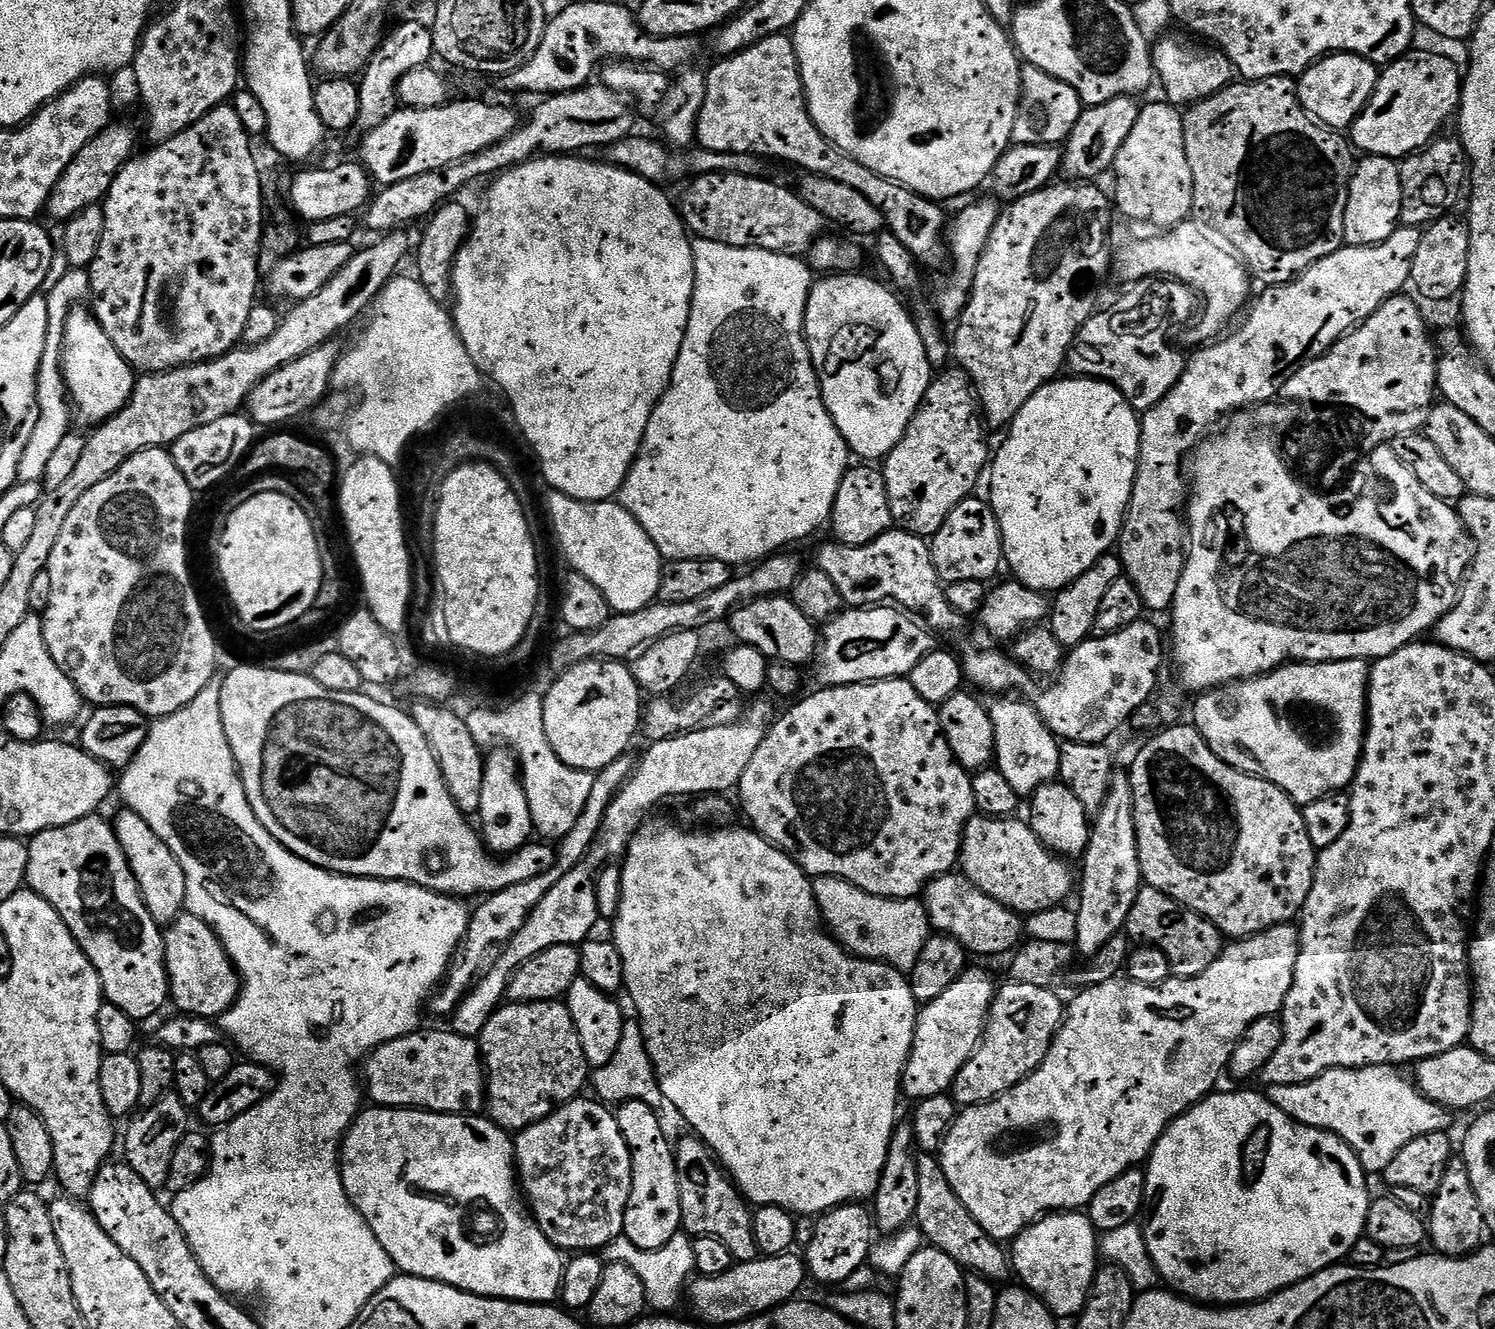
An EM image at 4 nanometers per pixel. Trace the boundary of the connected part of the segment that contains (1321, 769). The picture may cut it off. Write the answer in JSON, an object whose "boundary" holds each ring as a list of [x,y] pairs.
{"boundary":[[[1336,658],[1331,662],[1289,662],[1264,676],[1253,676],[1251,680],[1241,680],[1234,684],[1223,684],[1221,688],[1210,688],[1197,695],[1196,720],[1194,726],[1202,734],[1202,738],[1230,766],[1251,776],[1262,776],[1274,786],[1283,790],[1295,804],[1301,806],[1310,802],[1318,802],[1318,798],[1328,796],[1331,792],[1343,792],[1351,785],[1356,771],[1360,768],[1360,755],[1364,752],[1364,737],[1368,727],[1368,694],[1370,691],[1370,668],[1360,658]]]}

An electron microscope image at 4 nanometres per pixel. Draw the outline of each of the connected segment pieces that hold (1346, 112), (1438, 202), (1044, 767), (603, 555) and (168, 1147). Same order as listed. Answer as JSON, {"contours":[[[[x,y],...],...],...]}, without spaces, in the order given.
{"contours":[[[[1333,52],[1300,73],[1296,95],[1300,98],[1301,106],[1321,124],[1333,130],[1348,130],[1370,102],[1379,81],[1377,65],[1366,57],[1356,56],[1353,52]]],[[[1437,138],[1427,148],[1399,161],[1400,177],[1402,178],[1402,214],[1400,215],[1400,222],[1403,227],[1423,229],[1425,226],[1433,224],[1434,221],[1449,215],[1453,211],[1451,208],[1460,200],[1460,191],[1463,188],[1465,191],[1466,185],[1469,183],[1470,161],[1464,144],[1458,138],[1444,139]]],[[[1000,698],[990,711],[994,722],[994,742],[996,743],[995,767],[1000,769],[1002,778],[1014,786],[1022,798],[1031,797],[1042,785],[1051,784],[1060,775],[1060,744],[1046,726],[1046,722],[1036,713],[1035,707],[1024,700]]],[[[552,490],[547,493],[548,512],[560,539],[560,548],[571,567],[582,573],[606,598],[613,613],[642,610],[660,594],[662,557],[646,530],[618,502],[575,500]]],[[[169,1094],[154,1102],[154,1106],[137,1111],[127,1121],[128,1129],[122,1132],[122,1160],[130,1165],[138,1178],[142,1178],[142,1182],[146,1182],[146,1186],[160,1190],[167,1185],[174,1150],[178,1150],[178,1142],[182,1142],[182,1138],[190,1130],[188,1116],[190,1109],[175,1094]]]]}

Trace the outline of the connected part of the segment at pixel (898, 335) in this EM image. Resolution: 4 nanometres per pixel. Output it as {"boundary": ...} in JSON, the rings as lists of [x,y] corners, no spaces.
{"boundary":[[[828,274],[823,278],[817,279],[812,285],[808,301],[806,302],[806,314],[804,315],[804,337],[808,343],[810,350],[810,358],[812,365],[816,367],[816,376],[820,379],[820,393],[824,399],[826,410],[830,414],[830,418],[834,418],[834,426],[838,426],[838,430],[842,434],[842,438],[848,443],[849,453],[853,457],[859,458],[864,462],[880,462],[885,456],[888,456],[894,450],[894,446],[898,446],[898,442],[902,438],[902,434],[906,434],[906,430],[910,426],[910,422],[914,418],[914,414],[920,409],[920,405],[924,402],[926,390],[932,384],[934,379],[934,370],[930,366],[930,362],[926,358],[926,350],[922,346],[922,338],[918,338],[918,330],[916,329],[916,321],[913,313],[907,312],[900,305],[901,297],[887,283],[879,284],[876,280],[871,280],[863,274]]]}

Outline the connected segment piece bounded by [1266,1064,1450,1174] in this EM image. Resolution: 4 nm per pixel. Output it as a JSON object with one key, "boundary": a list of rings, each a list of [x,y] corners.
{"boundary":[[[1375,1064],[1369,1068],[1331,1068],[1305,1084],[1271,1086],[1266,1095],[1270,1102],[1274,1102],[1274,1106],[1278,1106],[1278,1110],[1282,1110],[1299,1124],[1321,1128],[1342,1138],[1360,1157],[1360,1164],[1365,1173],[1383,1174],[1386,1166],[1390,1166],[1391,1160],[1398,1155],[1398,1150],[1406,1146],[1406,1142],[1414,1142],[1414,1138],[1422,1134],[1448,1132],[1450,1128],[1449,1109],[1427,1100],[1415,1083],[1409,1077],[1407,1080],[1400,1072],[1403,1071],[1386,1064]]]}

